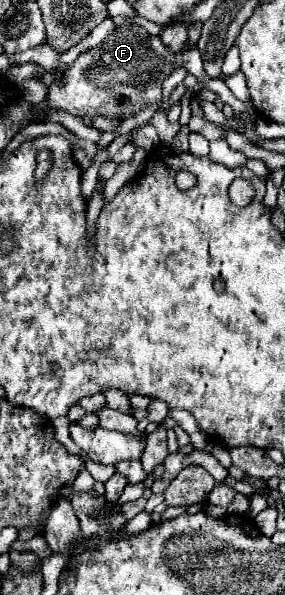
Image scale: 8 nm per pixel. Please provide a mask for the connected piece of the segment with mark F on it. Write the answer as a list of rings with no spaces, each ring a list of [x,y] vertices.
[[[124,24],[116,28],[108,38],[78,56],[78,60],[66,70],[62,78],[62,86],[54,82],[50,86],[50,98],[48,104],[40,104],[42,112],[54,110],[66,110],[72,116],[106,116],[106,118],[128,118],[138,114],[148,104],[156,104],[162,98],[162,82],[170,72],[176,68],[184,68],[190,74],[197,77],[205,89],[216,93],[224,104],[228,104],[234,111],[234,116],[246,115],[255,121],[258,112],[251,102],[242,102],[226,86],[222,78],[211,79],[203,68],[200,52],[196,48],[182,50],[178,54],[172,54],[158,36],[150,36],[142,26],[138,24]]]

